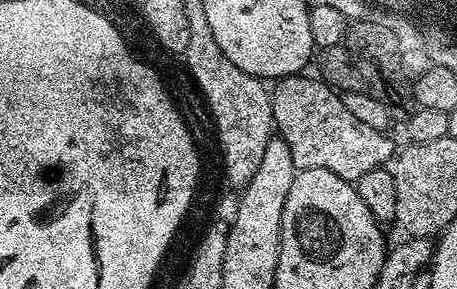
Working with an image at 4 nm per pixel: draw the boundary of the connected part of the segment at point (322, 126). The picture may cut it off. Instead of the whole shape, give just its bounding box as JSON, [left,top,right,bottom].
[271,74,397,181]

